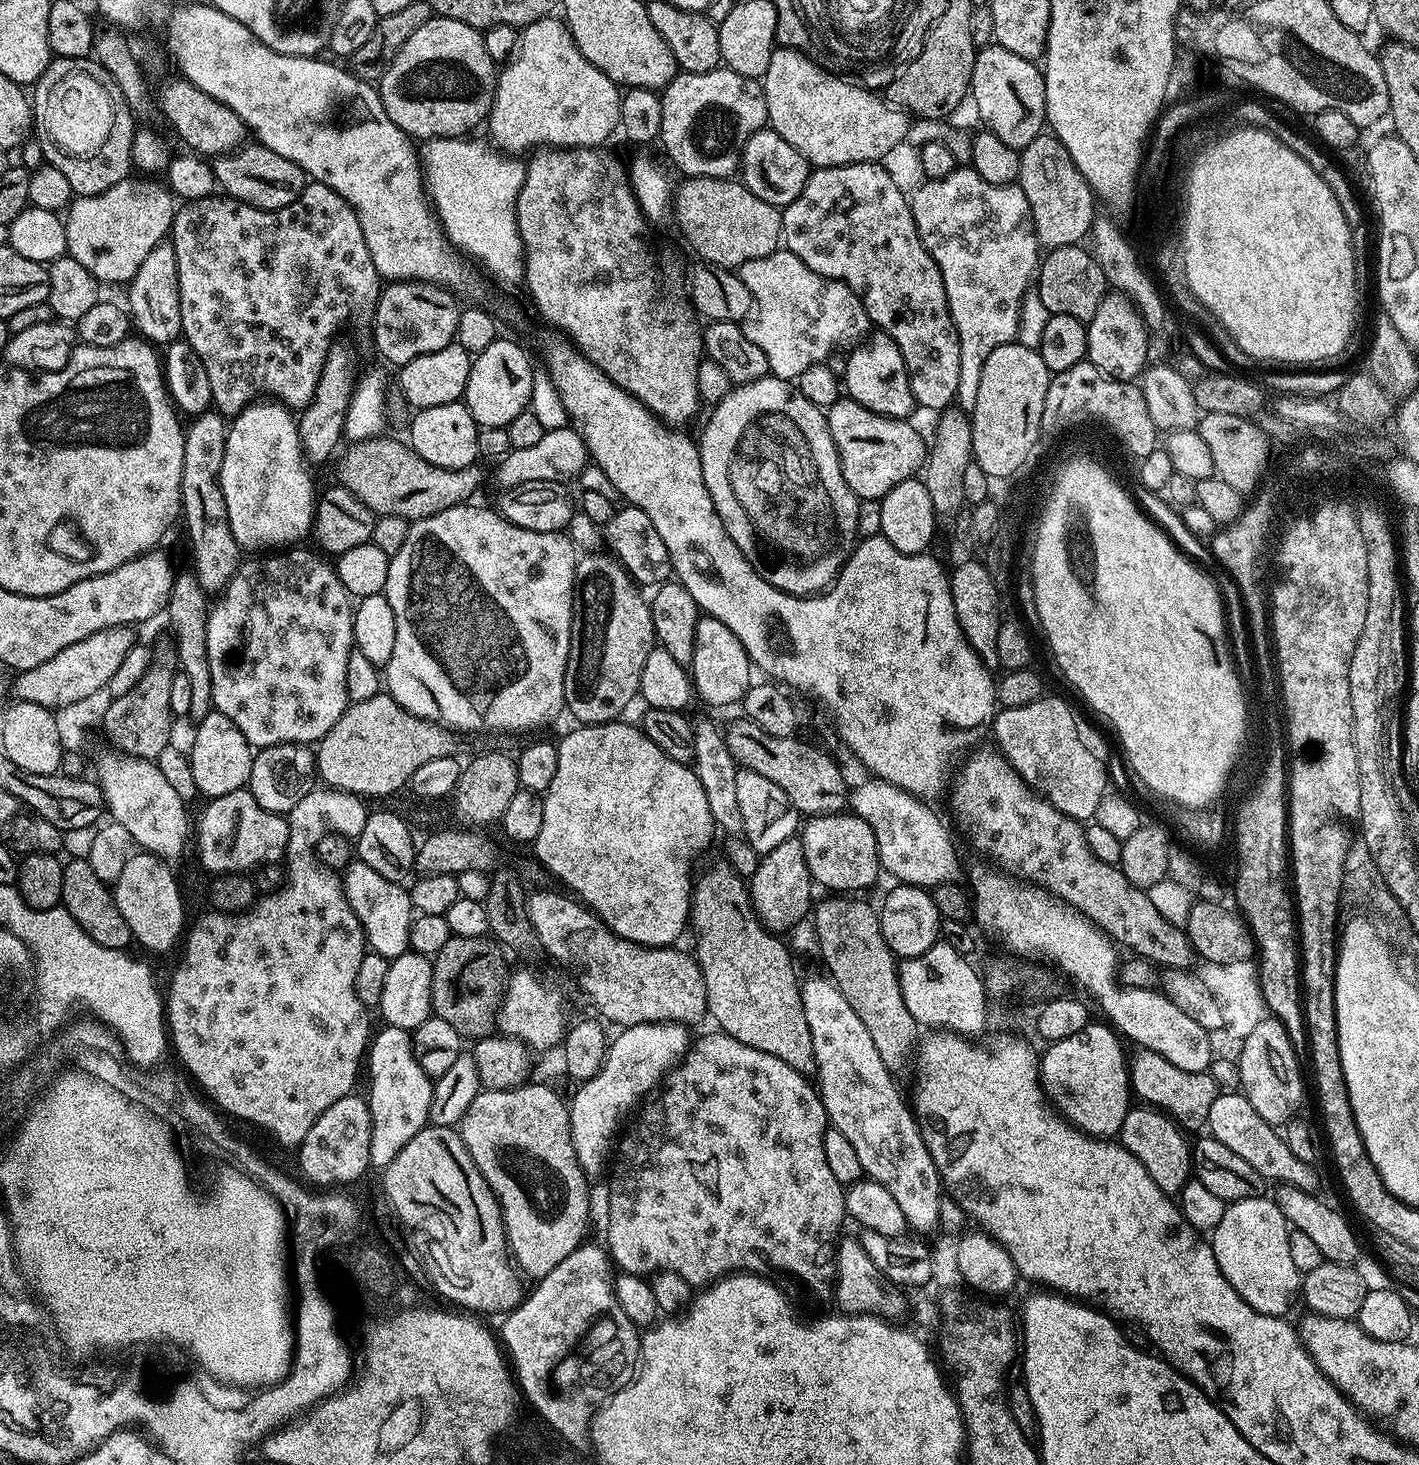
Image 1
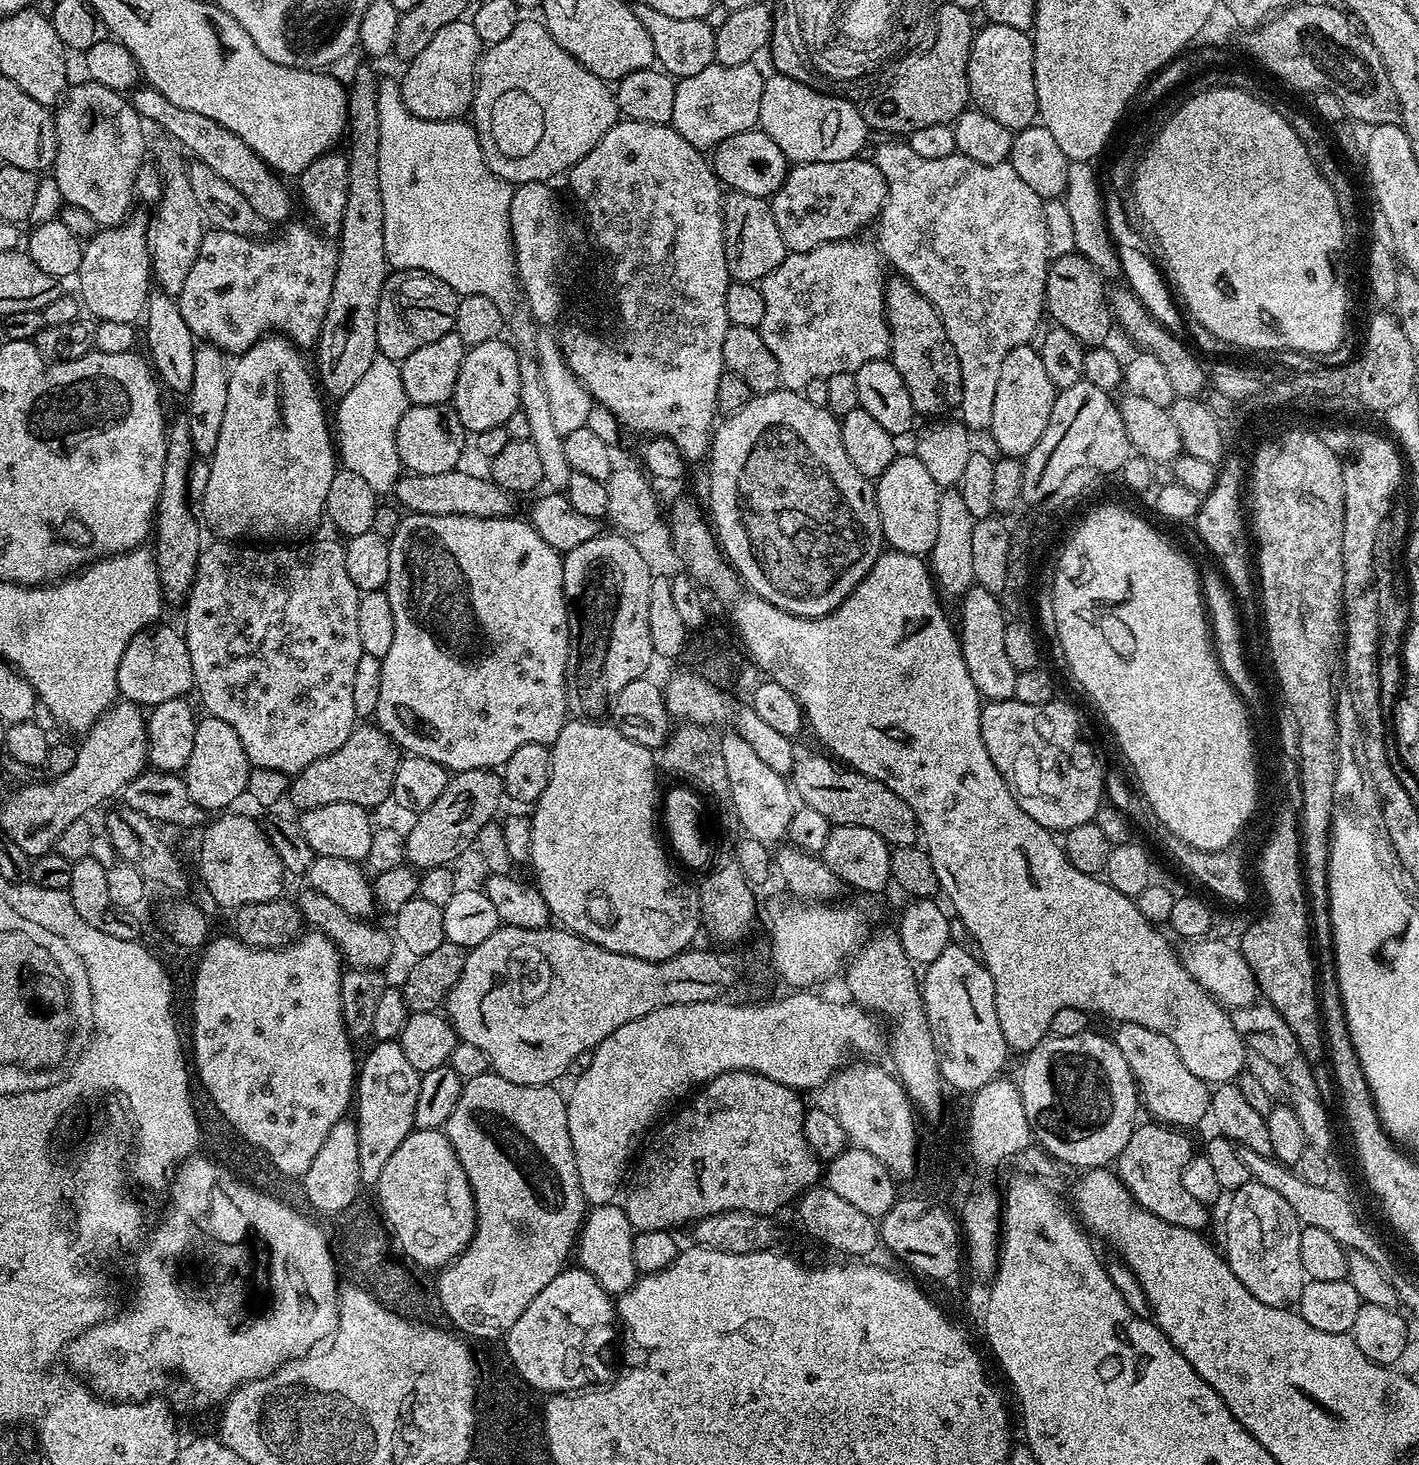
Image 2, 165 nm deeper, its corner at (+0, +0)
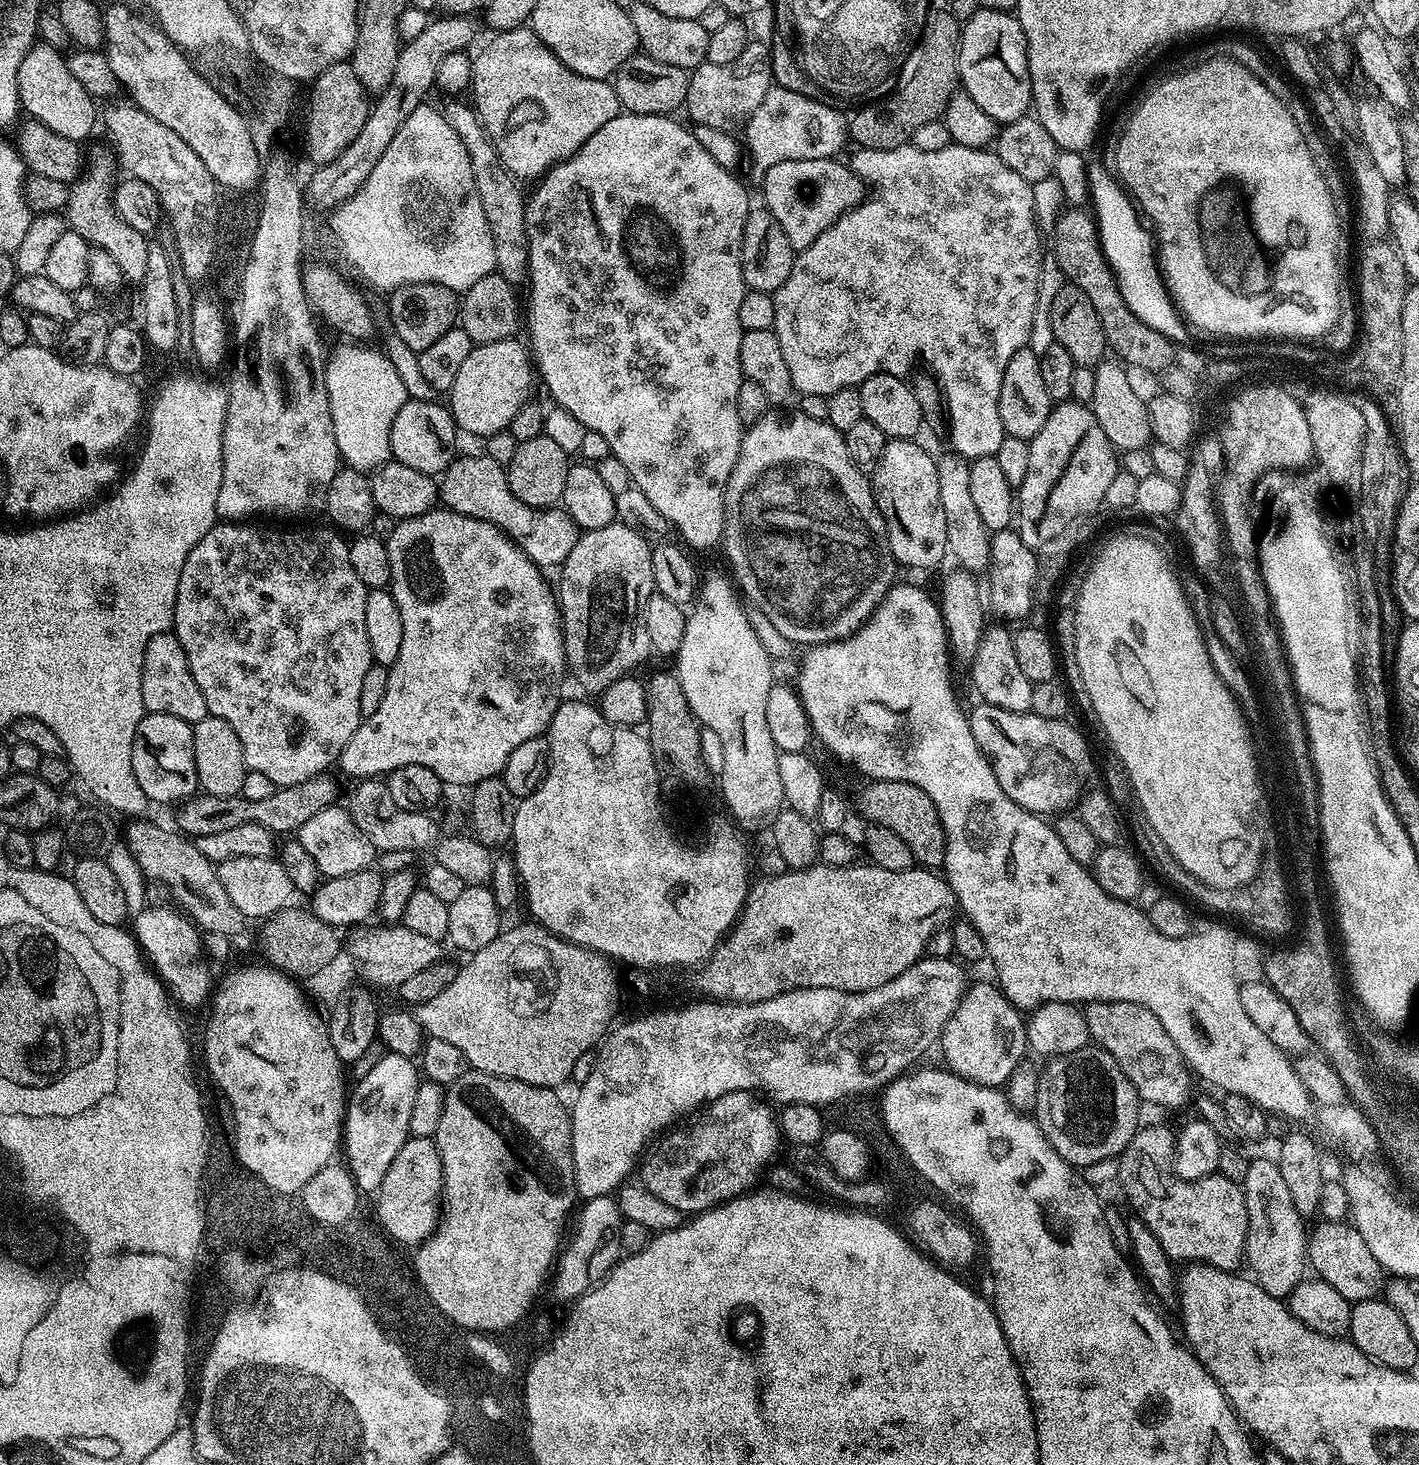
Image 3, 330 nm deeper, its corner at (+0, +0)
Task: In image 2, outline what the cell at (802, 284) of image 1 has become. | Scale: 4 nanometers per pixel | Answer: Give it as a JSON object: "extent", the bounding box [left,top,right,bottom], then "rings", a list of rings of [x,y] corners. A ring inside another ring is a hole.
{"extent":[758,142,1050,434],"rings":[[[888,142],[892,144],[880,144],[876,148],[874,163],[888,183],[888,201],[884,209],[880,211],[875,221],[876,244],[872,240],[835,240],[829,244],[819,244],[809,252],[789,252],[786,259],[770,274],[766,274],[759,281],[758,287],[762,298],[766,302],[766,314],[762,318],[759,329],[762,334],[762,342],[766,342],[770,354],[778,362],[778,374],[780,383],[788,390],[802,390],[810,382],[815,380],[827,380],[834,374],[843,372],[857,372],[866,362],[883,360],[892,351],[892,329],[888,327],[888,314],[884,310],[884,256],[897,268],[899,275],[925,296],[936,307],[936,313],[942,318],[946,334],[958,354],[960,373],[962,374],[962,386],[964,387],[964,400],[960,404],[959,411],[964,412],[962,423],[972,434],[990,429],[990,418],[994,414],[994,394],[998,387],[998,374],[1002,370],[1002,362],[1010,350],[1029,343],[1037,335],[1036,327],[1040,324],[1040,315],[1046,312],[1044,303],[1044,291],[1046,290],[1046,278],[1048,277],[1048,265],[1050,253],[1048,249],[1046,218],[1044,217],[1044,203],[1038,193],[1035,193],[1022,178],[1018,178],[1018,170],[1014,170],[1011,163],[1005,162],[998,166],[982,166],[978,162],[970,162],[970,158],[955,154],[946,158],[927,159],[916,154],[908,142]]]}

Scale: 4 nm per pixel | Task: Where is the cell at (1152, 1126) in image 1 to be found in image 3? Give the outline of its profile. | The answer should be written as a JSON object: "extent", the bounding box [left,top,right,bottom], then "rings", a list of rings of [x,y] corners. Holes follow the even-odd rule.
{"extent":[1118,1124,1247,1272],"rings":[[[1152,1124],[1149,1128],[1141,1127],[1134,1134],[1127,1146],[1125,1146],[1123,1152],[1118,1157],[1118,1163],[1120,1163],[1120,1188],[1124,1191],[1126,1199],[1132,1203],[1132,1208],[1135,1215],[1142,1221],[1144,1225],[1149,1228],[1154,1234],[1154,1238],[1158,1238],[1158,1242],[1162,1242],[1162,1250],[1166,1250],[1166,1254],[1174,1262],[1199,1262],[1202,1264],[1209,1264],[1215,1268],[1221,1268],[1223,1272],[1236,1272],[1239,1269],[1239,1264],[1245,1259],[1245,1243],[1247,1240],[1247,1212],[1246,1204],[1244,1202],[1244,1190],[1241,1185],[1230,1182],[1230,1178],[1221,1176],[1219,1174],[1215,1176],[1207,1176],[1201,1180],[1183,1180],[1176,1176],[1176,1171],[1172,1168],[1174,1166],[1174,1154],[1176,1153],[1176,1132],[1173,1129],[1163,1128],[1160,1124]]]}

